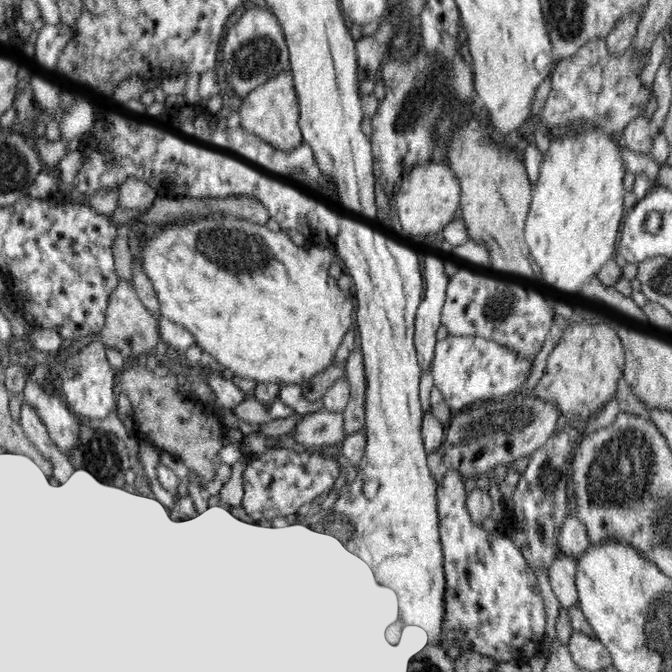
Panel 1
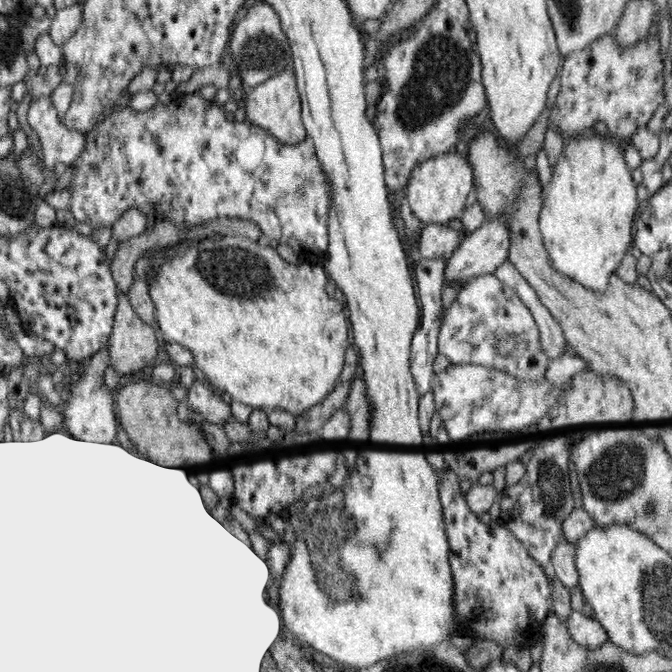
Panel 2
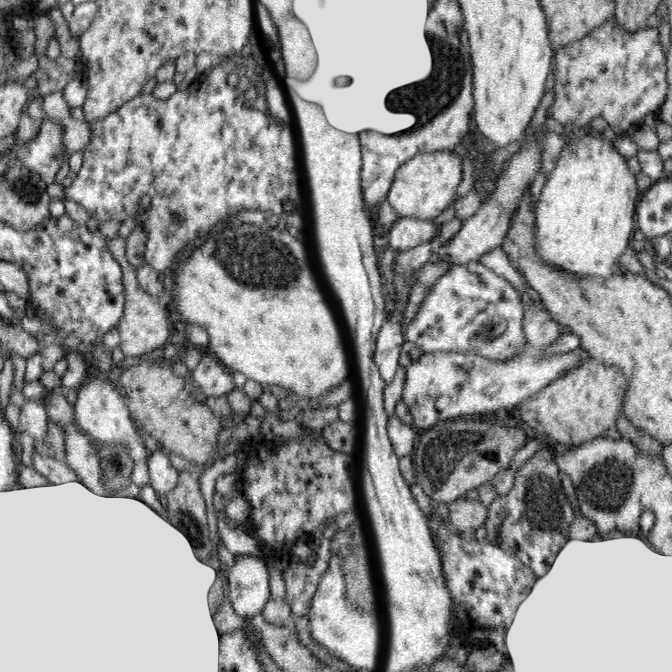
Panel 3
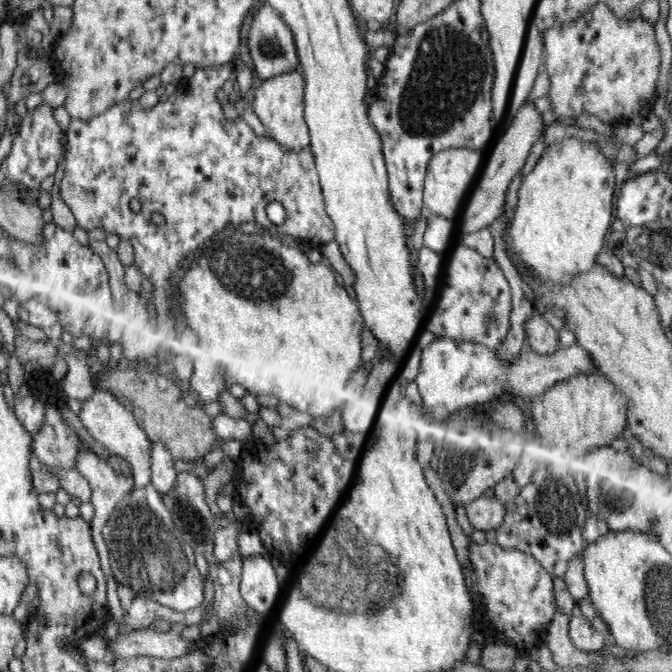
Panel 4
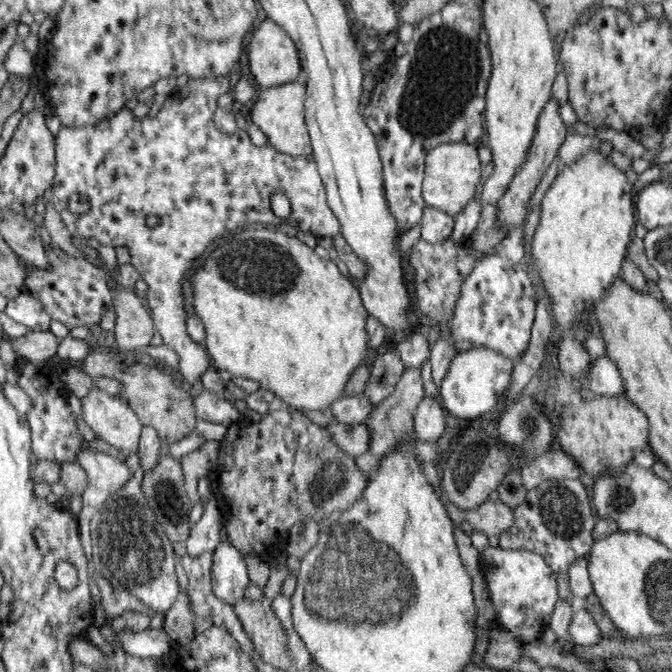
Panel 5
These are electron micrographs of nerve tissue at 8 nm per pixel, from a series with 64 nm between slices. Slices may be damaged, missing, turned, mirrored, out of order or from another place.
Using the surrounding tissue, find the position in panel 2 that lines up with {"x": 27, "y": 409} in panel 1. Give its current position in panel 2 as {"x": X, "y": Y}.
{"x": 28, "y": 432}

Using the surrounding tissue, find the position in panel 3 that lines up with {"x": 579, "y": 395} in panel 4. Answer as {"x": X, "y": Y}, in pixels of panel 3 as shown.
{"x": 583, "y": 392}

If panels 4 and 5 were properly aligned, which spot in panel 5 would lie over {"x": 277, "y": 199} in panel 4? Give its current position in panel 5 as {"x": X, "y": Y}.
{"x": 279, "y": 199}

